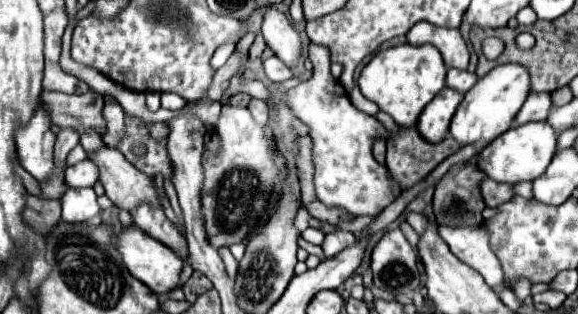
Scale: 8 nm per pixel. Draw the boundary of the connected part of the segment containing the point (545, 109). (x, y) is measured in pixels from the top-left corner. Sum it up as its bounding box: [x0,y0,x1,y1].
[515,93,551,125]

